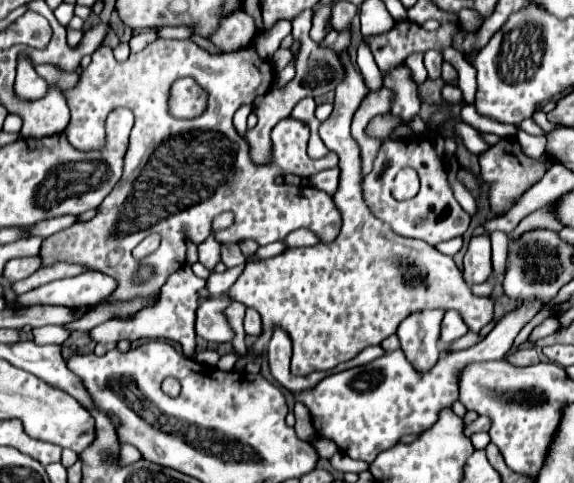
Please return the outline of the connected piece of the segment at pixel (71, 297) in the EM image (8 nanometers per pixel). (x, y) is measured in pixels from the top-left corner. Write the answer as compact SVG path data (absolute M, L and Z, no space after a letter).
M88 271L76 277L56 279L34 291L22 293L18 297L18 303L24 307L44 303L44 305L64 305L64 307L80 309L80 307L92 307L104 301L114 293L114 287L116 287L114 277L110 279L104 273Z

